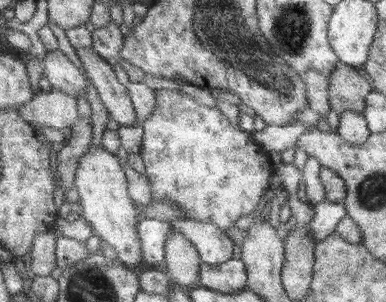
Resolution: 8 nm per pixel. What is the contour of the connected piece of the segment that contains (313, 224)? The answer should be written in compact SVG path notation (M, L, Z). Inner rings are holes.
M327 201L311 207L313 217L306 223L306 231L316 243L326 235L334 232L337 222L346 215L346 211L342 203L329 203Z

